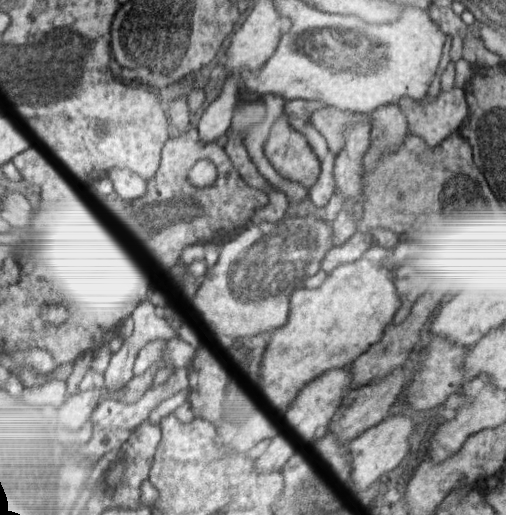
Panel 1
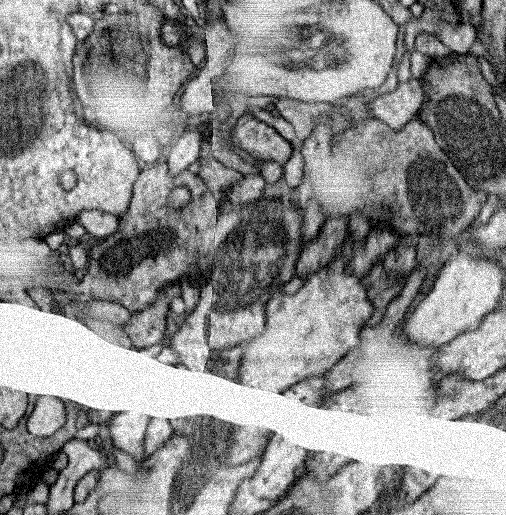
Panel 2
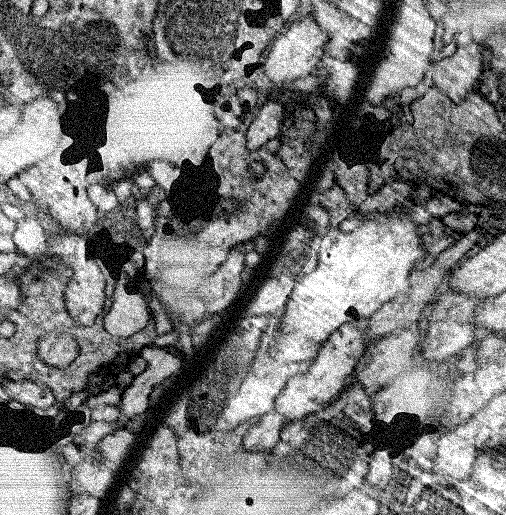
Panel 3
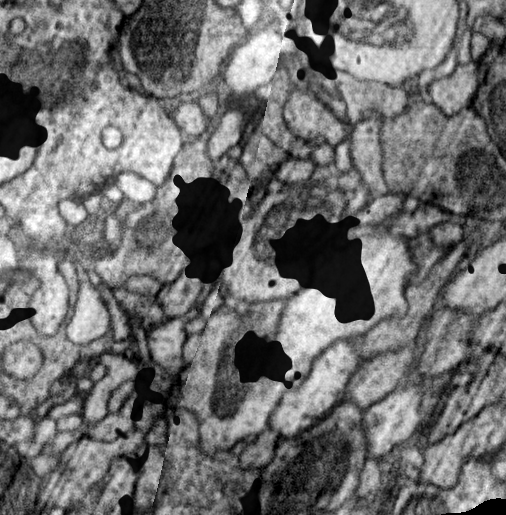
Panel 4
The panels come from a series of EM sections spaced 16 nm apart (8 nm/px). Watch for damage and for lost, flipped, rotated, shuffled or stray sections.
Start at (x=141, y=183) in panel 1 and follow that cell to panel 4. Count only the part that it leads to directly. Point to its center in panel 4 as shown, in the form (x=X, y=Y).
(x=135, y=189)

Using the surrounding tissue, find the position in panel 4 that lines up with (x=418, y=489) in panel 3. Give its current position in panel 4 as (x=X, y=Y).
(x=405, y=498)

